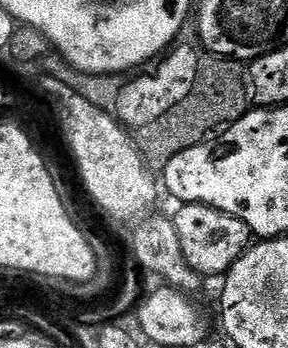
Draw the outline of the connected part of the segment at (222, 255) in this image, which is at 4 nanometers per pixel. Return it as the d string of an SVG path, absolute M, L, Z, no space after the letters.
M185 203L175 208L174 222L178 233L182 256L199 275L209 277L227 275L229 269L244 256L254 236L246 221L238 221L238 217L230 217L230 213L222 213L210 205L201 203Z

